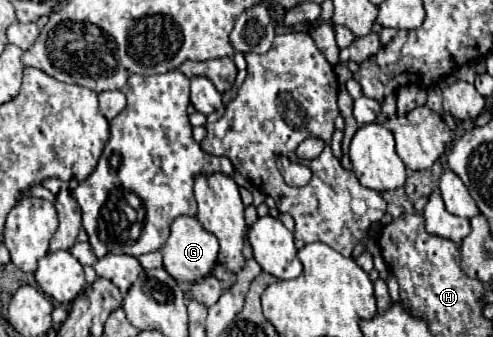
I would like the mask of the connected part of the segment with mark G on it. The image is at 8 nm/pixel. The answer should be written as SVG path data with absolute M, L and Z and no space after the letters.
M180 216L172 222L170 228L170 236L164 244L164 248L160 248L162 258L164 258L164 270L176 278L180 284L188 284L200 278L210 276L212 266L216 264L216 254L218 254L218 240L214 234L206 232L200 222L196 218L190 216Z

